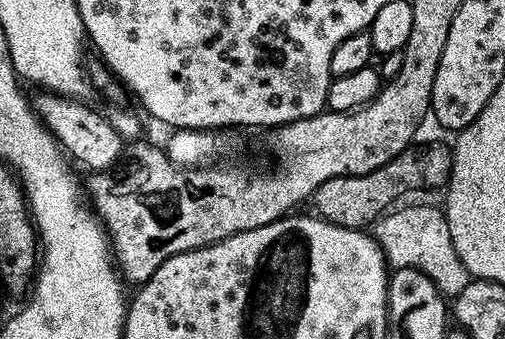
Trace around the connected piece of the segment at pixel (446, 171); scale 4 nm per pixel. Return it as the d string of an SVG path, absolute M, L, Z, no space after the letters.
M440 142L413 144L402 154L396 155L378 170L366 175L339 176L327 179L312 195L315 213L321 219L343 228L369 227L376 222L405 192L443 189L452 172L451 147Z

